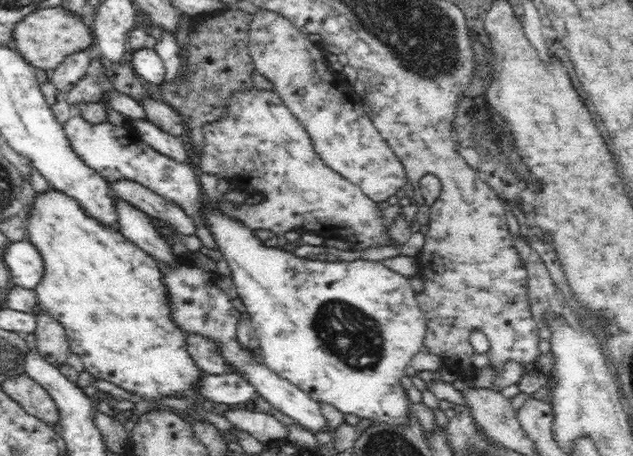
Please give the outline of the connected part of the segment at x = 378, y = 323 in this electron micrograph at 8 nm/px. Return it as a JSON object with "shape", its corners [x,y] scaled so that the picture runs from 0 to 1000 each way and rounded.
{"shape":[[[327,445],[324,454],[324,485],[336,511],[340,533],[344,535],[344,548],[351,555],[351,568],[359,575],[365,594],[365,610],[374,638],[374,651],[381,656],[393,689],[393,704],[403,730],[406,763],[412,774],[412,792],[433,814],[447,833],[460,838],[472,853],[485,860],[491,875],[496,875],[504,888],[523,890],[532,895],[542,908],[558,908],[564,914],[585,919],[588,925],[607,925],[619,934],[640,934],[646,912],[646,875],[640,866],[640,853],[633,844],[633,827],[640,818],[640,805],[646,800],[649,783],[665,770],[668,743],[673,732],[673,708],[668,697],[667,680],[657,658],[657,643],[646,625],[646,610],[624,594],[618,594],[603,572],[586,572],[564,568],[559,572],[532,570],[523,575],[512,564],[504,568],[487,568],[469,561],[460,550],[447,544],[425,542],[414,533],[406,513],[390,500],[384,487],[362,476],[355,465],[343,456],[343,450]]]}

